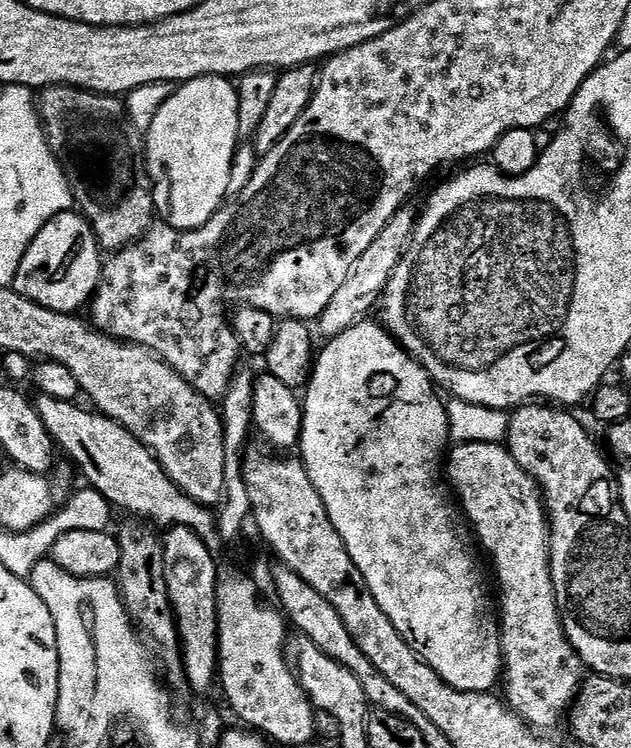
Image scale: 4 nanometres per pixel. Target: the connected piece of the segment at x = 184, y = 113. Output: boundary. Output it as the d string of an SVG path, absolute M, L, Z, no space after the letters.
M203 76L185 80L166 98L154 114L154 120L143 137L148 177L152 180L152 197L159 219L171 228L185 232L206 226L210 218L226 203L231 164L241 139L238 130L238 94L236 84L227 76Z

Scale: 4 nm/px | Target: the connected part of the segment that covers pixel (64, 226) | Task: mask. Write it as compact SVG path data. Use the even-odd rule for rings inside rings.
M69 210L58 214L46 226L42 226L40 233L33 238L22 262L16 271L14 287L18 294L30 298L30 302L38 302L38 306L46 306L55 312L79 313L80 307L87 305L102 279L102 249L96 242L96 236L92 232L87 220L79 211Z

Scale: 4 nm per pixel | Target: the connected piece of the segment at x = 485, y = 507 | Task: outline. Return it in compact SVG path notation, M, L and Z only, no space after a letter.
M470 442L469 444L456 444L446 456L446 476L450 481L451 491L466 517L479 547L484 548L492 555L492 564L496 567L496 580L500 583L500 600L498 596L498 619L500 621L500 651L504 653L504 667L502 669L502 691L503 699L509 708L533 730L540 728L556 728L565 719L566 713L572 707L572 701L576 699L580 686L586 680L586 669L584 663L580 661L580 655L574 650L574 646L566 638L564 633L564 621L560 619L560 607L556 604L554 594L554 582L550 574L550 546L548 545L548 513L544 503L544 494L536 484L536 480L514 458L508 453L507 447L503 443L487 444L486 442Z

